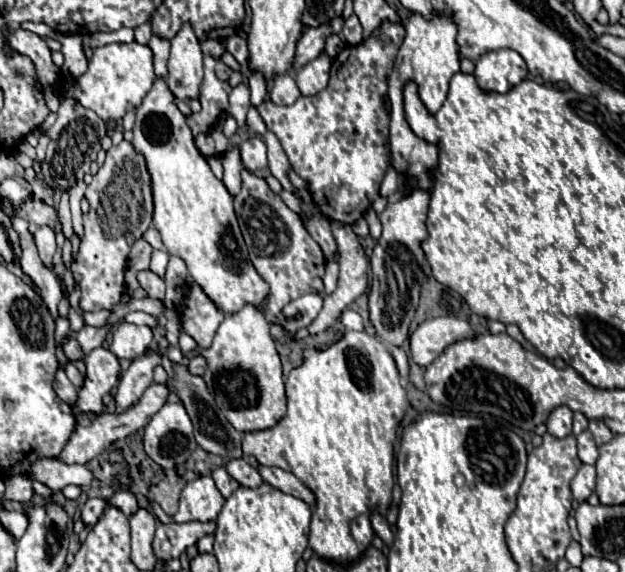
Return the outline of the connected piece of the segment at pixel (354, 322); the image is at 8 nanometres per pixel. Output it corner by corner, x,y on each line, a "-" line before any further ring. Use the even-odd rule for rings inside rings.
351,310
343,312
341,316
341,323
346,329
355,331
366,331
370,334
375,335
376,331
371,325
366,325
363,323
363,319
359,314

